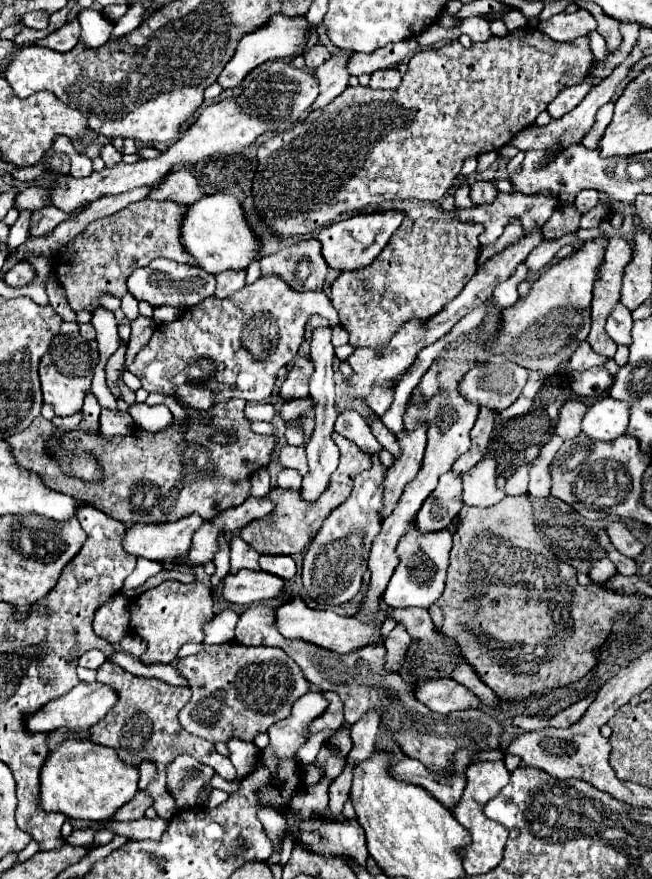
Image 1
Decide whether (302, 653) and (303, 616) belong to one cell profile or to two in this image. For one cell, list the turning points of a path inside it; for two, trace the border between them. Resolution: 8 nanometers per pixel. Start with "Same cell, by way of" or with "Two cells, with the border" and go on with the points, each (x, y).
Two cells, with the border (274, 609), (276, 630), (279, 630), (280, 634), (288, 640), (304, 641), (326, 650), (341, 653), (350, 653), (367, 647), (367, 645), (382, 643)

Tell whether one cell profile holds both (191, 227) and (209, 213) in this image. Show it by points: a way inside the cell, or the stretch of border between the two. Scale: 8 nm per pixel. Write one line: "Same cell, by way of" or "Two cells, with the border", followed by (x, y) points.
Same cell, by way of (205, 225)

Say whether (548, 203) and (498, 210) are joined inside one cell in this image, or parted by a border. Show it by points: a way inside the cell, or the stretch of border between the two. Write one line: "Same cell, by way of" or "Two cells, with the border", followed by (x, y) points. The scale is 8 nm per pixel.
Same cell, by way of (537, 200), (509, 208)

